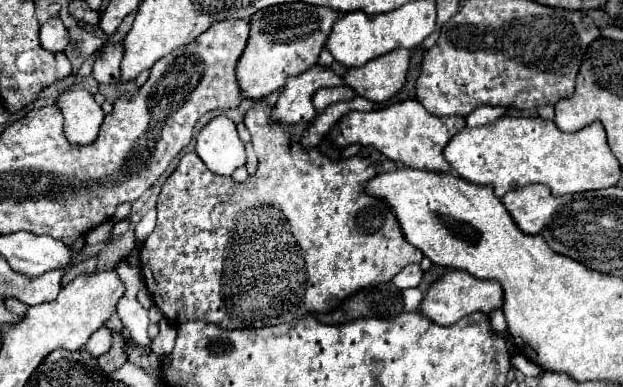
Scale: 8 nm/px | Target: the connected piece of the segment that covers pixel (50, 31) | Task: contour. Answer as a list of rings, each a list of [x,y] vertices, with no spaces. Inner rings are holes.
[[[49,18],[41,26],[41,46],[51,52],[63,52],[69,44],[69,32],[59,18]]]

